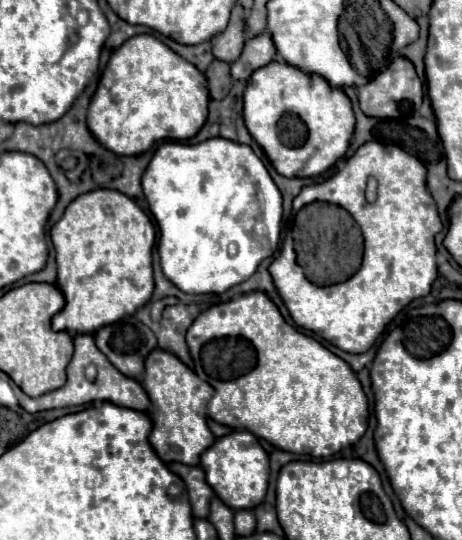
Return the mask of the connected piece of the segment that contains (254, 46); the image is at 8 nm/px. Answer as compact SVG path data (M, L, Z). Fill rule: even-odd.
M268 32L246 40L240 58L234 64L230 64L234 80L248 80L256 68L262 68L264 64L272 62L274 56L276 56L276 48Z

